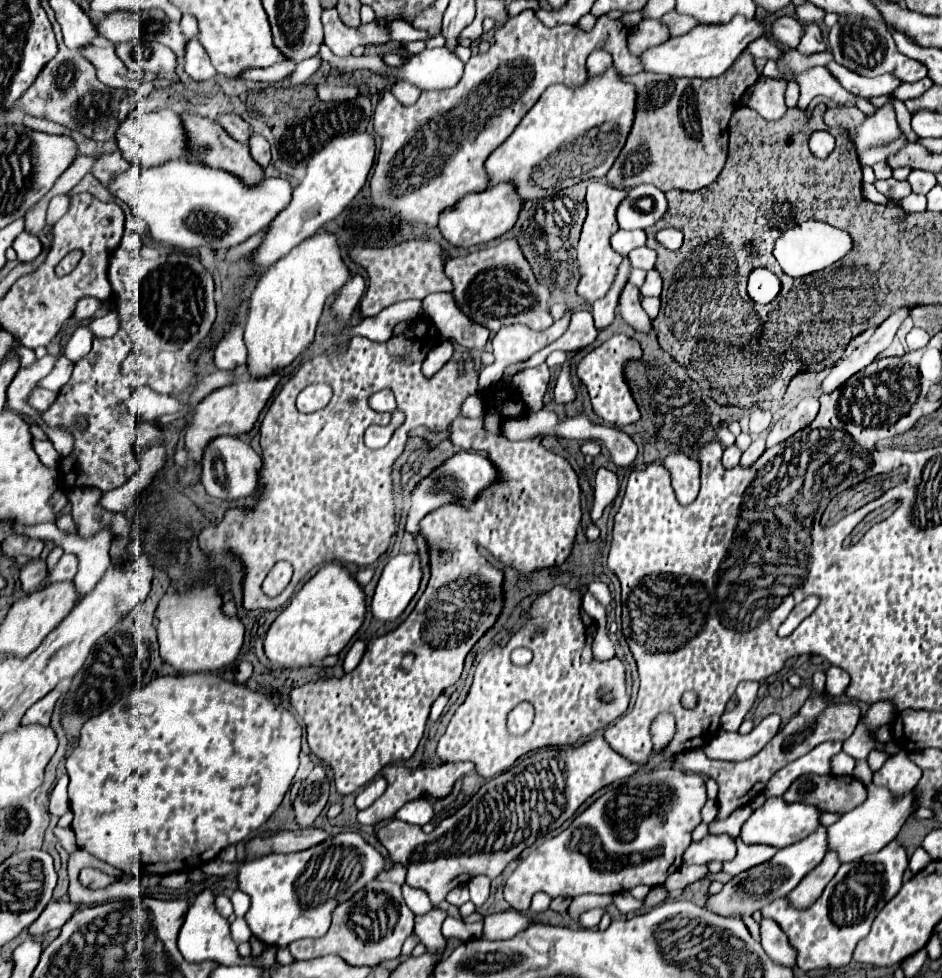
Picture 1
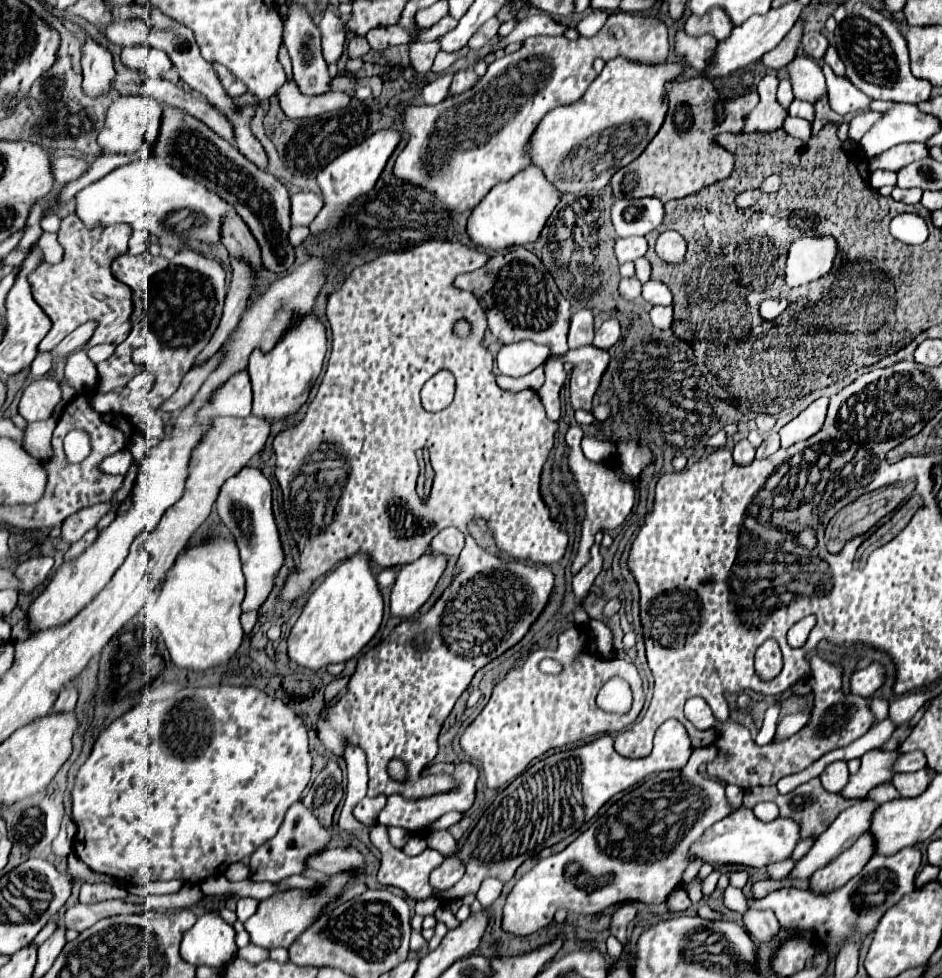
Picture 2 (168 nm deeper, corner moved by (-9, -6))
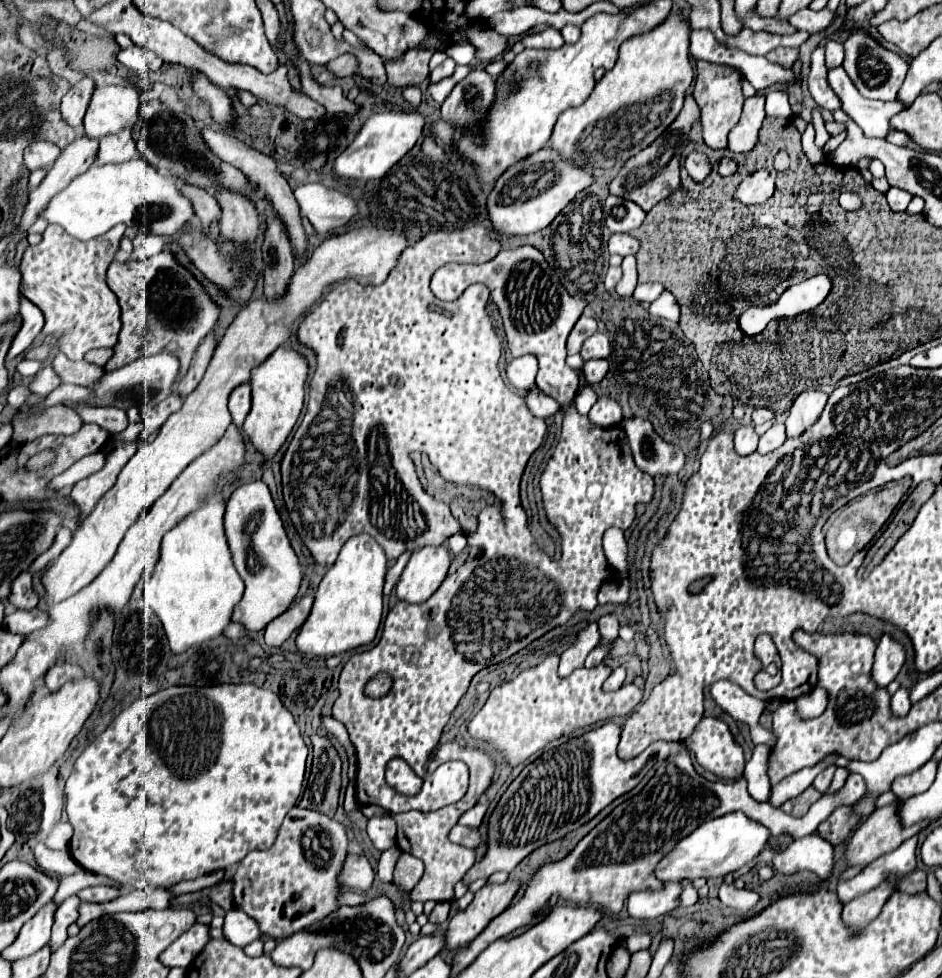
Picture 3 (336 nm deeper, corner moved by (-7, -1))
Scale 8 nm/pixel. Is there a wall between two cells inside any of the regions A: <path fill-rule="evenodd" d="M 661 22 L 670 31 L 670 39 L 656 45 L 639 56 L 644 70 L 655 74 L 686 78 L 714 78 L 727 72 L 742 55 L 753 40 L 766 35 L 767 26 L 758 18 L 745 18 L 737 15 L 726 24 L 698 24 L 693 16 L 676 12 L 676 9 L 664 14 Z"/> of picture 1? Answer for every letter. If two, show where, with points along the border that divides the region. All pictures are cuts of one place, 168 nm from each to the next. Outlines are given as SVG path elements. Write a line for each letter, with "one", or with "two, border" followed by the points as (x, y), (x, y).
A: two, border (698, 24), (685, 33), (671, 37)

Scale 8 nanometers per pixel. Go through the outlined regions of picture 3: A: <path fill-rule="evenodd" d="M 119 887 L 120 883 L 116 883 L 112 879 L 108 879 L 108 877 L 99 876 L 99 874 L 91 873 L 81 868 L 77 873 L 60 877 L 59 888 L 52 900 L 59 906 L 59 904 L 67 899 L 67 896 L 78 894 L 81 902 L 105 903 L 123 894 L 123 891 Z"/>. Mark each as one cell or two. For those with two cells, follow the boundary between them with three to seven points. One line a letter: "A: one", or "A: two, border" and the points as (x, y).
A: two, border (118, 887), (107, 884), (89, 885), (84, 887), (78, 894)

